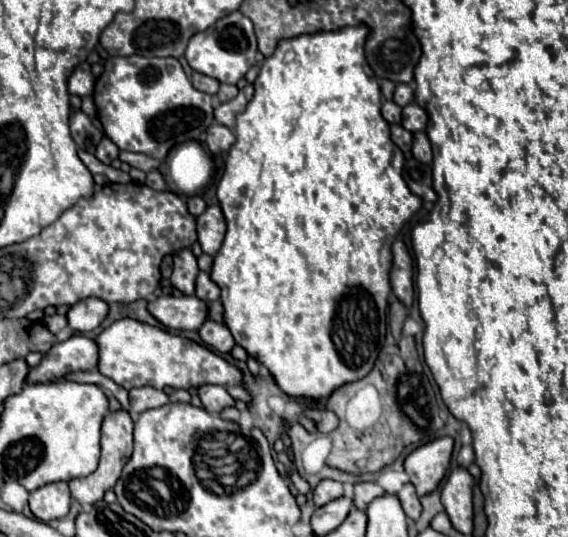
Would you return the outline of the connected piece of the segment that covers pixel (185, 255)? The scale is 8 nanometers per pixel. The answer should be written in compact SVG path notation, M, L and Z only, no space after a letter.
M183 248L173 256L173 274L171 274L171 286L181 290L183 294L195 292L195 278L199 274L197 258L191 248Z

